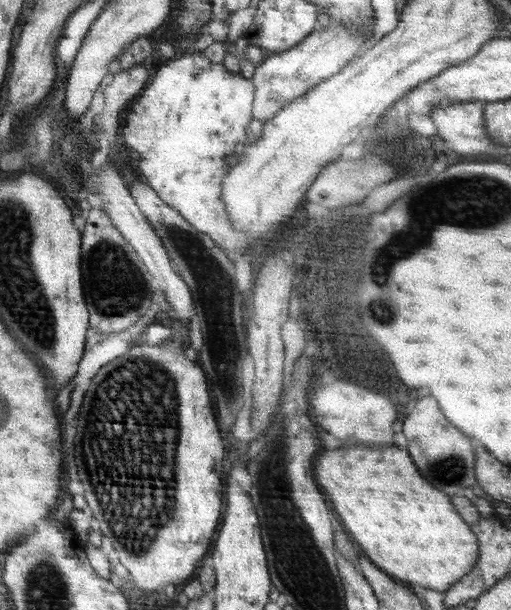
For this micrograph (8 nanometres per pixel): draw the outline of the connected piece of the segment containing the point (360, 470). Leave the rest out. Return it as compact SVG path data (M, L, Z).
M395 444L379 450L371 450L367 446L341 446L337 450L321 450L317 454L313 476L321 494L327 496L333 510L341 514L339 520L343 522L343 528L357 542L361 552L385 574L407 584L417 584L445 594L451 584L463 580L475 568L479 552L471 526L465 524L453 510L449 496L425 482L409 454Z

